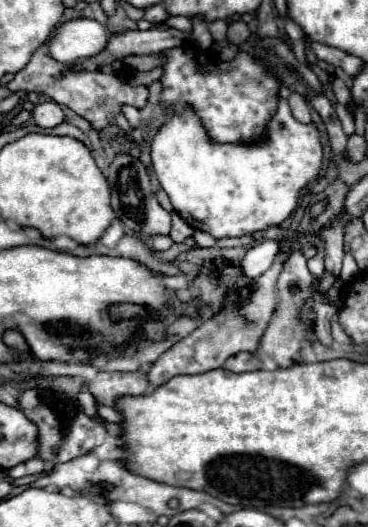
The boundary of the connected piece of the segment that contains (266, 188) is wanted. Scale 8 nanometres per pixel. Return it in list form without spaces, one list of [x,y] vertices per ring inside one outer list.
[[[280,98],[280,102],[278,102],[278,112],[276,112],[276,116],[272,118],[272,122],[268,124],[268,136],[266,136],[264,140],[256,142],[256,144],[212,144],[212,142],[208,140],[208,134],[206,134],[204,126],[200,124],[198,116],[196,116],[190,108],[178,108],[178,110],[172,114],[170,122],[164,124],[164,126],[158,130],[158,134],[154,136],[154,140],[152,140],[152,170],[154,170],[154,174],[156,174],[156,178],[158,178],[160,186],[162,186],[162,190],[168,194],[168,198],[170,198],[170,202],[172,202],[176,214],[178,214],[182,220],[186,220],[186,224],[192,226],[194,230],[208,232],[208,234],[212,234],[216,240],[220,240],[220,238],[230,238],[230,236],[248,236],[248,234],[254,234],[254,232],[262,232],[262,230],[266,230],[266,228],[270,228],[270,226],[280,226],[280,224],[296,210],[296,206],[298,206],[298,196],[300,196],[302,188],[318,174],[320,164],[322,164],[322,146],[320,146],[320,138],[318,138],[316,126],[314,126],[314,124],[300,124],[300,122],[292,116],[290,106],[288,106],[288,100],[284,100],[284,98]]]

